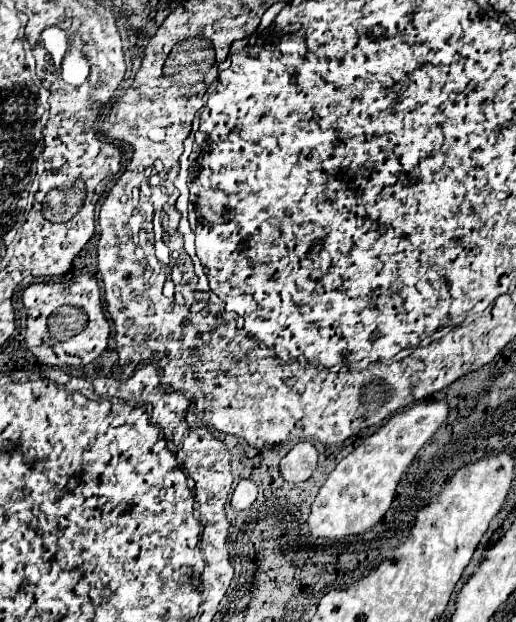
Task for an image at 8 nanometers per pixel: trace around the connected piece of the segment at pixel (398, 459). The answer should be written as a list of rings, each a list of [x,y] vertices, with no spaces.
[[[446,402],[414,404],[400,414],[394,414],[370,438],[360,440],[356,448],[338,462],[334,472],[320,488],[308,520],[312,534],[322,538],[342,538],[348,534],[360,534],[364,530],[370,530],[376,522],[380,522],[380,518],[386,514],[394,500],[400,476],[412,464],[416,452],[442,426],[446,416]]]

